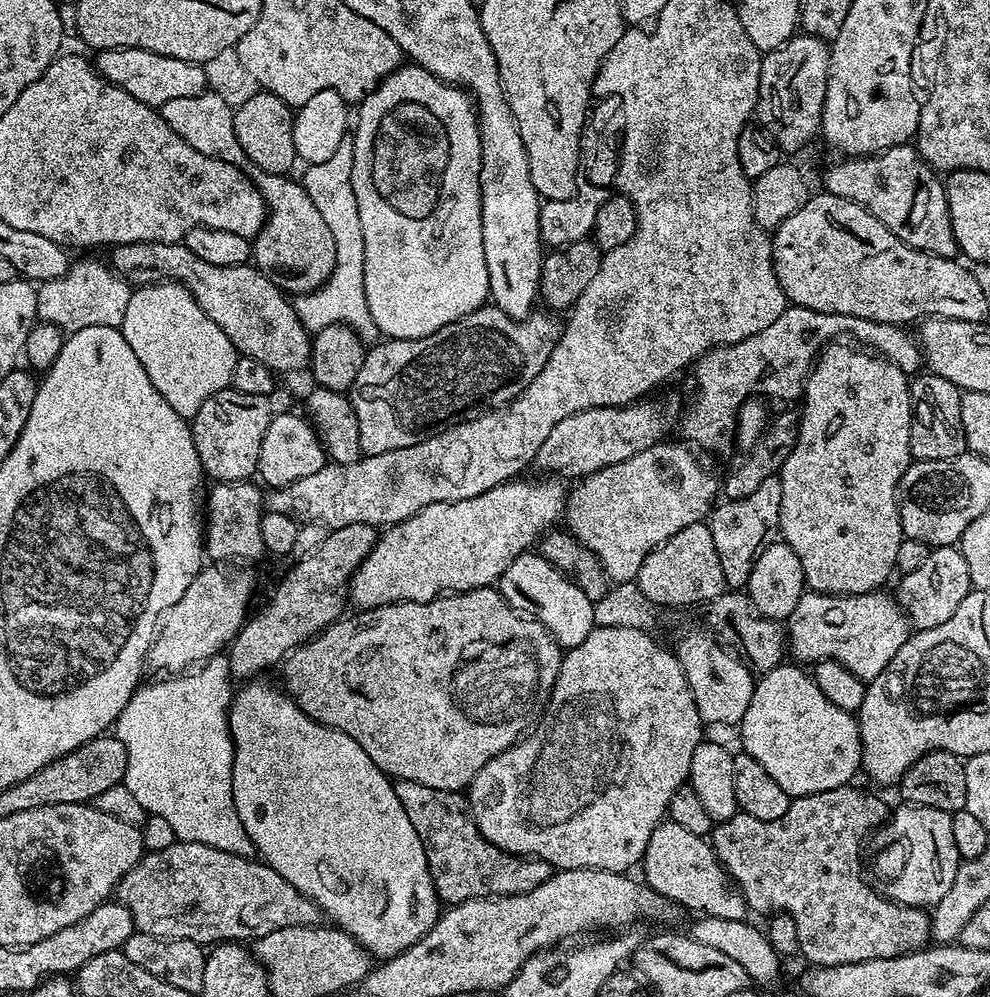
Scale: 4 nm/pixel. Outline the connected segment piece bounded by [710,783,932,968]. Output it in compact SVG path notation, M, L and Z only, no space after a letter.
M851 783L838 786L834 790L822 790L818 794L806 794L795 797L789 803L786 814L782 814L780 820L762 822L758 818L750 818L750 814L737 811L735 816L729 820L721 820L713 827L710 833L710 843L716 851L716 857L725 873L730 877L731 883L739 888L743 894L745 902L753 913L764 912L785 912L794 918L794 926L798 926L798 942L800 943L799 955L808 959L807 963L812 966L825 968L826 966L838 966L839 964L853 964L854 962L866 962L874 958L894 958L904 956L908 952L919 952L921 948L929 943L932 934L932 921L929 913L922 908L912 908L908 904L898 904L894 900L885 898L871 883L864 881L864 872L860 869L860 851L864 848L864 839L872 831L879 829L887 821L890 815L890 808L887 808L878 797L872 792L863 792L860 788L852 788Z

